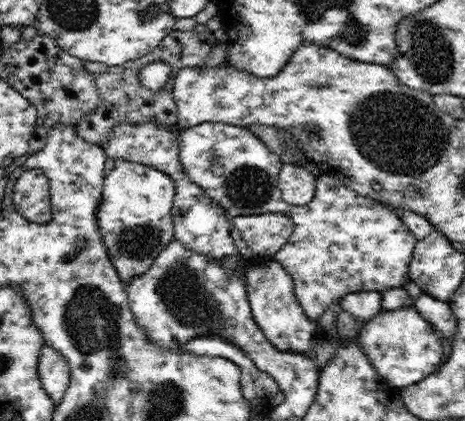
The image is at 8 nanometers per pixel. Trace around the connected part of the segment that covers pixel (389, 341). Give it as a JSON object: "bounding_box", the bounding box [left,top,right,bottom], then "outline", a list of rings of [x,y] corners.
{"bounding_box":[359,306,445,388],"outline":[[[413,306],[383,310],[365,323],[359,331],[359,344],[363,346],[367,358],[381,377],[395,388],[416,384],[438,369],[445,360],[441,338],[442,333],[435,331]]]}

